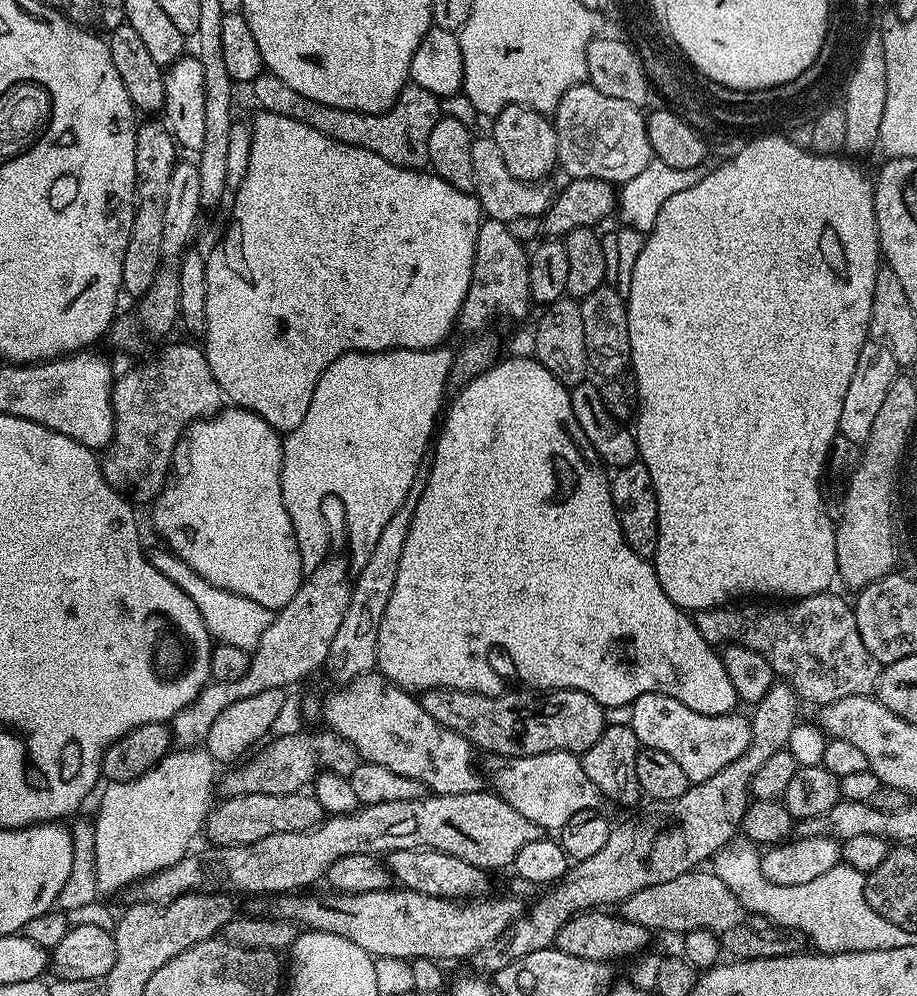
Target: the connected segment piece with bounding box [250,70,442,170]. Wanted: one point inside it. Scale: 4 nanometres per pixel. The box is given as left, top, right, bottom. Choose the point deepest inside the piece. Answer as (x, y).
(401, 134)

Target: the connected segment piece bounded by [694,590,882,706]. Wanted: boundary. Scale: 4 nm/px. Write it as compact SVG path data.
M835 591L819 592L813 596L802 596L793 599L791 602L764 602L761 608L736 608L740 606L721 606L718 608L707 608L701 612L695 613L694 619L698 634L702 634L702 638L706 638L706 642L713 646L723 646L726 644L737 644L738 646L746 646L749 650L758 650L758 654L762 654L762 658L766 658L766 662L770 662L770 666L776 671L777 677L783 678L792 689L796 691L796 695L800 697L805 705L816 704L815 706L823 706L830 702L838 702L838 698L850 698L851 696L866 696L875 693L876 683L880 681L882 666L874 658L874 654L870 654L870 650L866 650L866 642L862 642L862 634L858 634L858 622L856 621L856 610L851 603L848 604L840 596L835 596Z

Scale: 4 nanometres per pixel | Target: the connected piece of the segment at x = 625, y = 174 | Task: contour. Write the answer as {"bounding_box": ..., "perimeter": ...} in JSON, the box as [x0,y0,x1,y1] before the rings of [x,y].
{"bounding_box":[554,84,654,186],"perimeter":[[[593,84],[570,86],[558,102],[554,123],[558,142],[556,159],[559,167],[564,167],[565,177],[598,178],[613,186],[623,186],[630,178],[642,174],[654,158],[645,113],[635,104],[602,94]]]}

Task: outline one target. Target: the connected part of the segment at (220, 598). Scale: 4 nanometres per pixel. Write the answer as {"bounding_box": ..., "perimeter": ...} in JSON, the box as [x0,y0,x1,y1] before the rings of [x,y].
{"bounding_box":[147,546,273,650],"perimeter":[[[159,546],[147,553],[148,561],[154,570],[158,570],[160,576],[168,579],[186,598],[190,598],[193,608],[198,610],[202,622],[206,622],[206,630],[212,635],[213,641],[247,650],[255,649],[257,642],[262,638],[262,630],[266,630],[272,621],[273,611],[258,602],[250,602],[250,598],[242,598],[230,590],[222,590],[218,586],[210,586],[206,578],[194,574],[182,558],[178,558],[167,547]]]}

